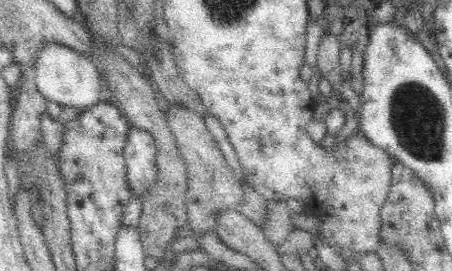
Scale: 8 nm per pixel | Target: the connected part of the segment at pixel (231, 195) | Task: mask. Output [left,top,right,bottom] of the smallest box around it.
[165,103,242,232]

